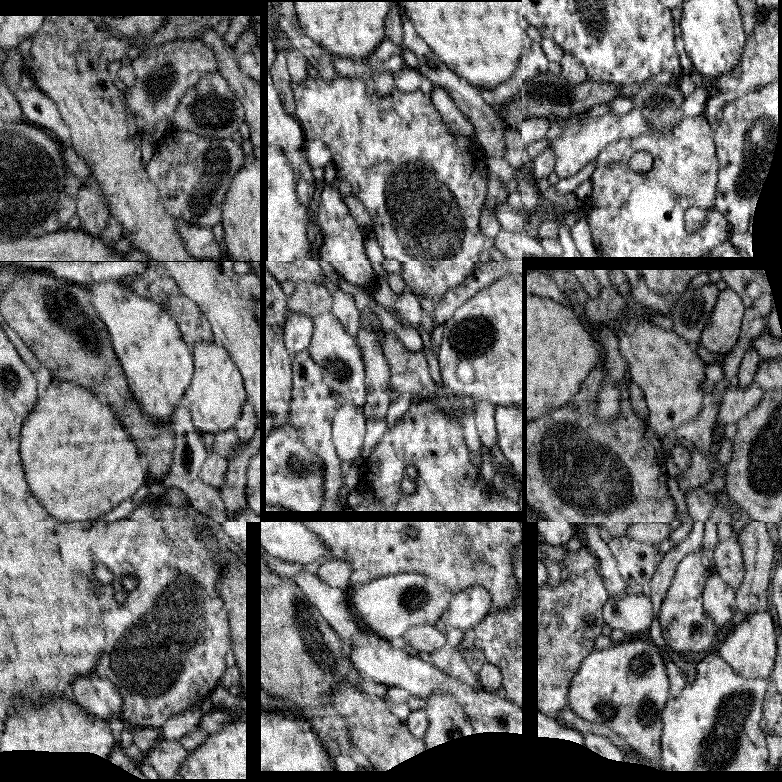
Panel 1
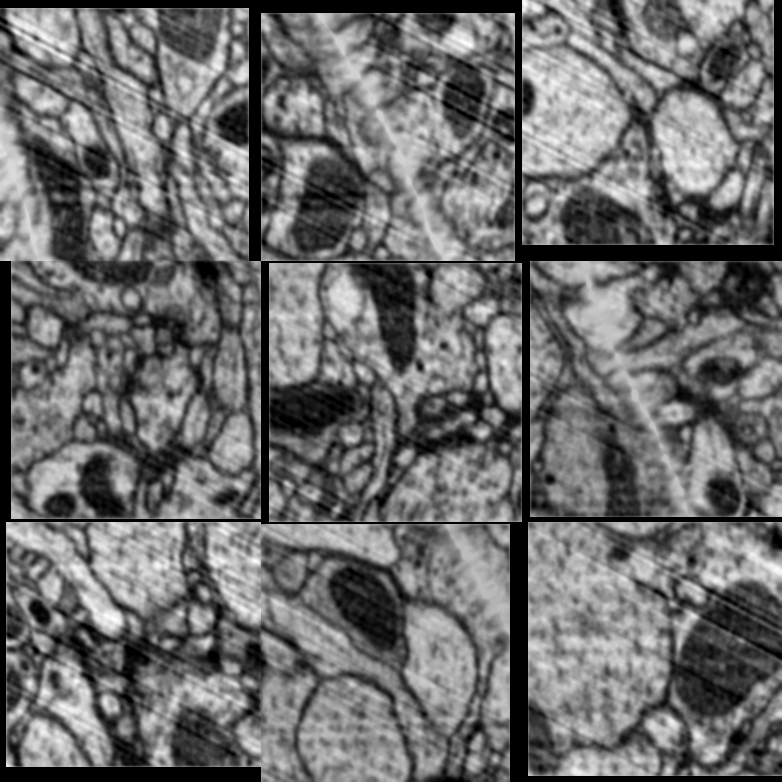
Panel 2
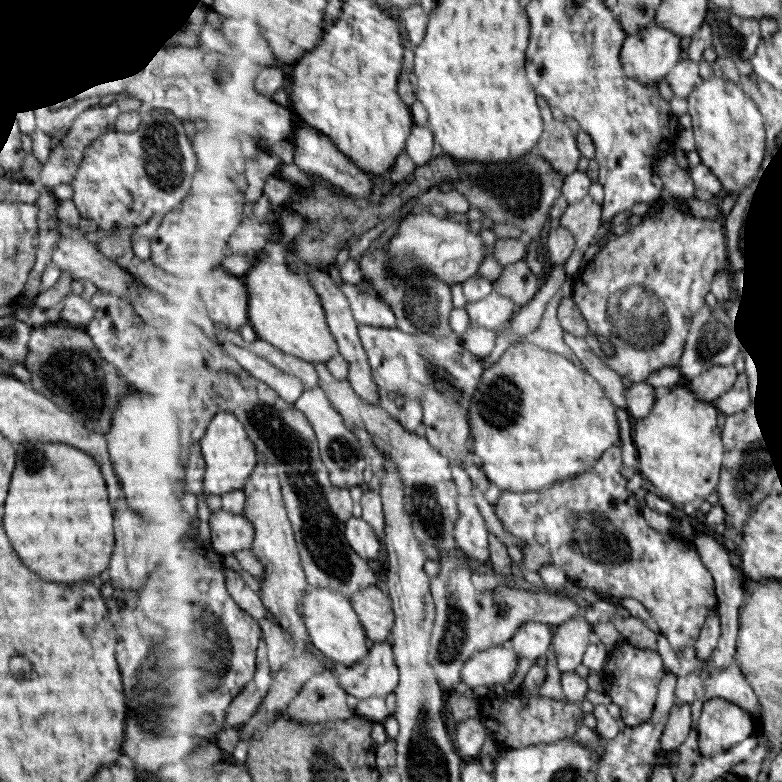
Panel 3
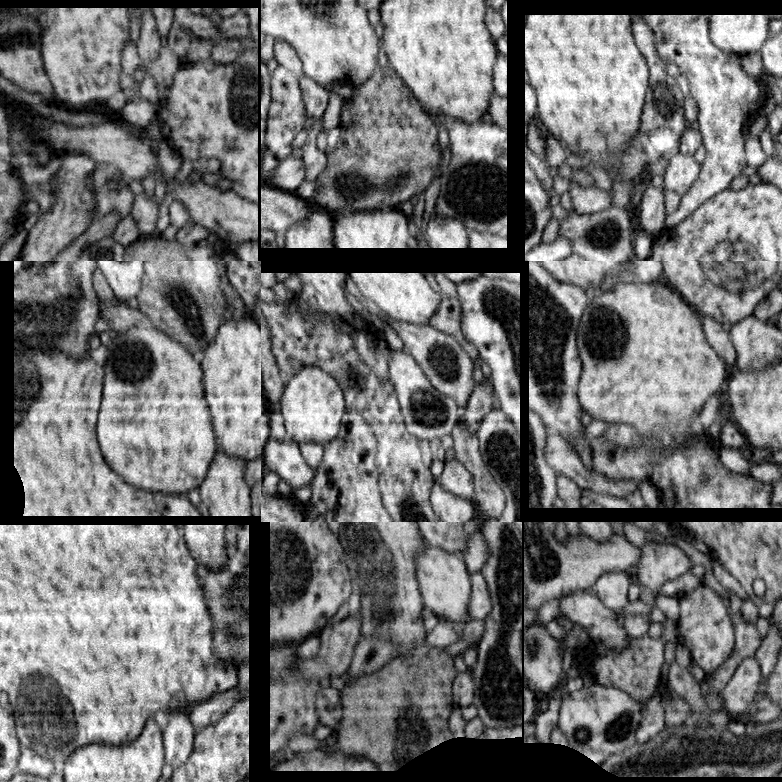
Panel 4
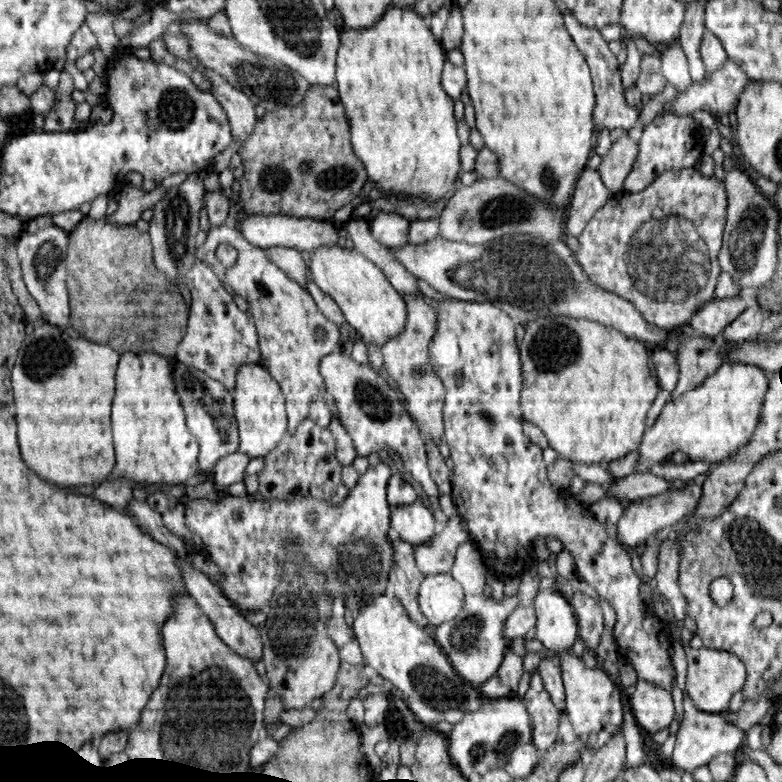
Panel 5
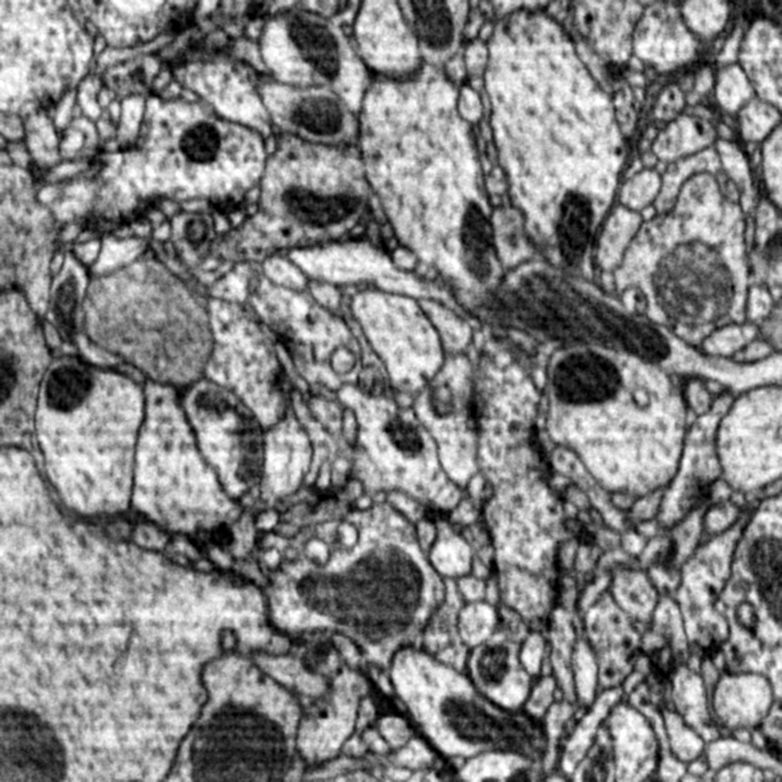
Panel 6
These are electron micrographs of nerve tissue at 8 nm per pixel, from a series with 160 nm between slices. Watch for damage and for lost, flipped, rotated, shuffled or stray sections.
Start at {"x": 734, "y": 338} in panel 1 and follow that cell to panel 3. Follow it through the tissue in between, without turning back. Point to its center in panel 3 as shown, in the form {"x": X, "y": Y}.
{"x": 712, "y": 384}

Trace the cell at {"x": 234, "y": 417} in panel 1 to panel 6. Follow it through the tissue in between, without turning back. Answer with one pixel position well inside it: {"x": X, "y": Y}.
{"x": 288, "y": 450}

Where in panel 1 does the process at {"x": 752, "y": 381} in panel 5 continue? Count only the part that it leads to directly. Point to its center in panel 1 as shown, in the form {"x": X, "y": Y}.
{"x": 666, "y": 366}

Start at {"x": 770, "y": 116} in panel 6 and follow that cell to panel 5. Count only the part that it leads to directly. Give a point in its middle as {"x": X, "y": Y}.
{"x": 720, "y": 95}

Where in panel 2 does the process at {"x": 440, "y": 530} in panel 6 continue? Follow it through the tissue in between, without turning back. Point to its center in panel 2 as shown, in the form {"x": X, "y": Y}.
{"x": 108, "y": 245}

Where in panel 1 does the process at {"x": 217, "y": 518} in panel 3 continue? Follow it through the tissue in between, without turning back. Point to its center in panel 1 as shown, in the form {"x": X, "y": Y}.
{"x": 285, "y": 473}

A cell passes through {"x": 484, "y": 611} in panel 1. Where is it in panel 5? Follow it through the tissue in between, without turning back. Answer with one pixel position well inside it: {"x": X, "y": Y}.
{"x": 594, "y": 704}

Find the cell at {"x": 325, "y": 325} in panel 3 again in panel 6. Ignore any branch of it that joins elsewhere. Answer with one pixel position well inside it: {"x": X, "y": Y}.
{"x": 410, "y": 347}

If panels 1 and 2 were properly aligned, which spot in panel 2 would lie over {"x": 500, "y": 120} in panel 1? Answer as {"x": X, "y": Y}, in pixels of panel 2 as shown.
{"x": 286, "y": 416}

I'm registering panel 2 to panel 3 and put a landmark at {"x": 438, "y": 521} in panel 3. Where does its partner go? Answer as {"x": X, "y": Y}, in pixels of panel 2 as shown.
{"x": 197, "y": 240}

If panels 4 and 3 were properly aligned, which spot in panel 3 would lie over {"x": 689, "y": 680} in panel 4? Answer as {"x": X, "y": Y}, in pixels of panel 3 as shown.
{"x": 617, "y": 736}

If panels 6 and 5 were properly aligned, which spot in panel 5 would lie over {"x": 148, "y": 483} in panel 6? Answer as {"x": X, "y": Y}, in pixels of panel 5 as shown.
{"x": 126, "y": 453}

